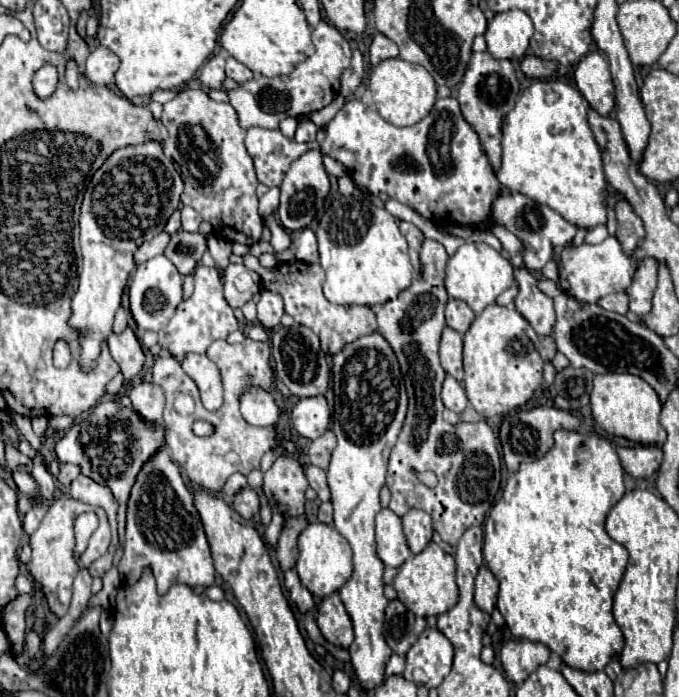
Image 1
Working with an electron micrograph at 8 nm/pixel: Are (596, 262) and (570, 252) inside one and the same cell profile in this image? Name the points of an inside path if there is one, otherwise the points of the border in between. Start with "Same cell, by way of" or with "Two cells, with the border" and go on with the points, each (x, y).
Same cell, by way of (582, 262)

